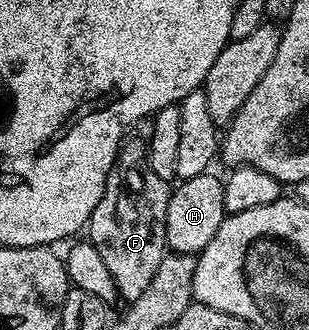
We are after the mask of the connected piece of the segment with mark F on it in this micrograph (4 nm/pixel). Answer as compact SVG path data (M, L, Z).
M151 118L139 119L137 123L128 127L120 142L112 171L108 175L102 201L98 201L86 228L87 238L94 245L94 249L98 249L106 269L110 269L110 277L114 277L117 296L124 301L136 299L146 289L146 285L150 285L154 273L158 273L158 265L162 265L162 257L168 251L166 209L170 187L162 181L162 177L158 177L158 173L154 173L154 169L150 169L148 164L150 133L154 133Z

